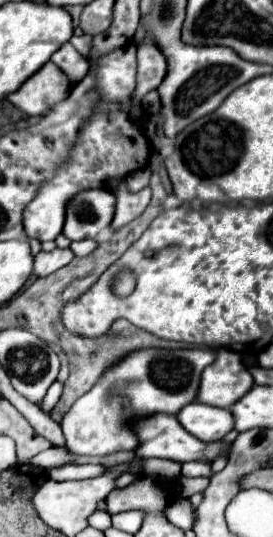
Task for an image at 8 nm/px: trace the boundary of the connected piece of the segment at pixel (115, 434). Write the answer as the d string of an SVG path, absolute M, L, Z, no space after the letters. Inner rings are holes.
M139 349L127 353L123 359L107 367L95 387L77 399L77 403L63 415L61 427L67 441L65 447L75 455L111 455L117 451L133 451L137 447L137 437L133 429L127 427L127 419L133 419L133 415L139 419L153 413L179 413L183 405L195 401L201 371L211 365L215 357L217 353L211 349Z

